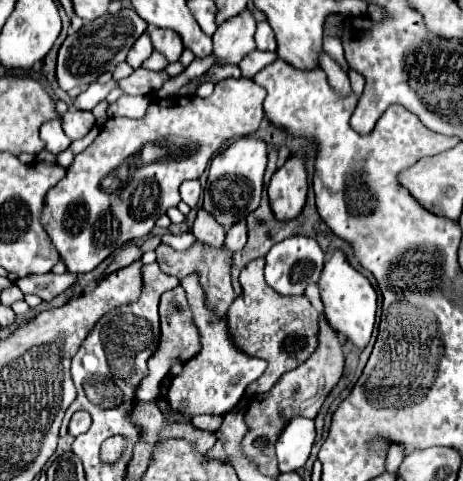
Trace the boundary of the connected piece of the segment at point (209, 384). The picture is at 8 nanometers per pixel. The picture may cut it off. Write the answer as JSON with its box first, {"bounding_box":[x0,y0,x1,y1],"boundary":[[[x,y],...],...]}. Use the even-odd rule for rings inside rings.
{"bounding_box":[167,273,267,419],"boundary":[[[191,273],[181,279],[181,287],[187,293],[189,307],[193,311],[195,325],[199,329],[201,337],[201,351],[189,359],[183,365],[183,371],[171,379],[169,387],[169,397],[167,397],[167,411],[169,413],[181,413],[185,419],[191,419],[191,415],[197,413],[211,413],[211,415],[225,415],[233,407],[239,405],[239,401],[245,395],[245,389],[249,383],[259,379],[267,365],[263,359],[251,357],[243,353],[231,339],[227,315],[217,315],[209,305],[207,305],[207,293],[199,283],[199,275]],[[241,375],[241,381],[231,387],[231,377]]]}

